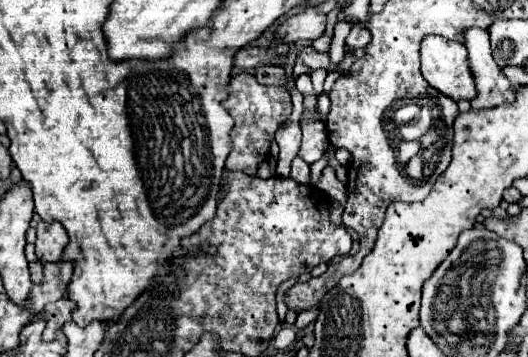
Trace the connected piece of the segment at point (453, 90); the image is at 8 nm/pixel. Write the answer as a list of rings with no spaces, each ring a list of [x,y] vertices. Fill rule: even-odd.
[[[430,35],[422,41],[420,53],[422,53],[422,63],[428,63],[428,83],[434,89],[438,89],[440,93],[444,93],[454,101],[460,99],[472,101],[476,97],[476,85],[470,73],[470,61],[466,57],[466,47],[462,43]],[[446,51],[456,53],[454,63],[450,63]]]

